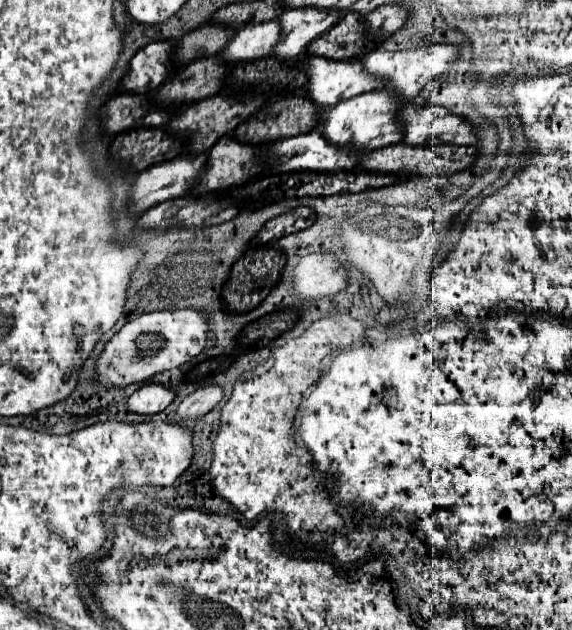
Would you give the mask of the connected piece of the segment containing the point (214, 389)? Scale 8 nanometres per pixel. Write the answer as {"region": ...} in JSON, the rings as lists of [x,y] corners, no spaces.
{"region":[[[205,386],[193,394],[189,394],[189,398],[185,398],[179,408],[175,410],[175,418],[177,420],[187,420],[187,418],[201,418],[205,416],[211,408],[215,408],[215,404],[223,398],[223,390],[219,386]]]}

